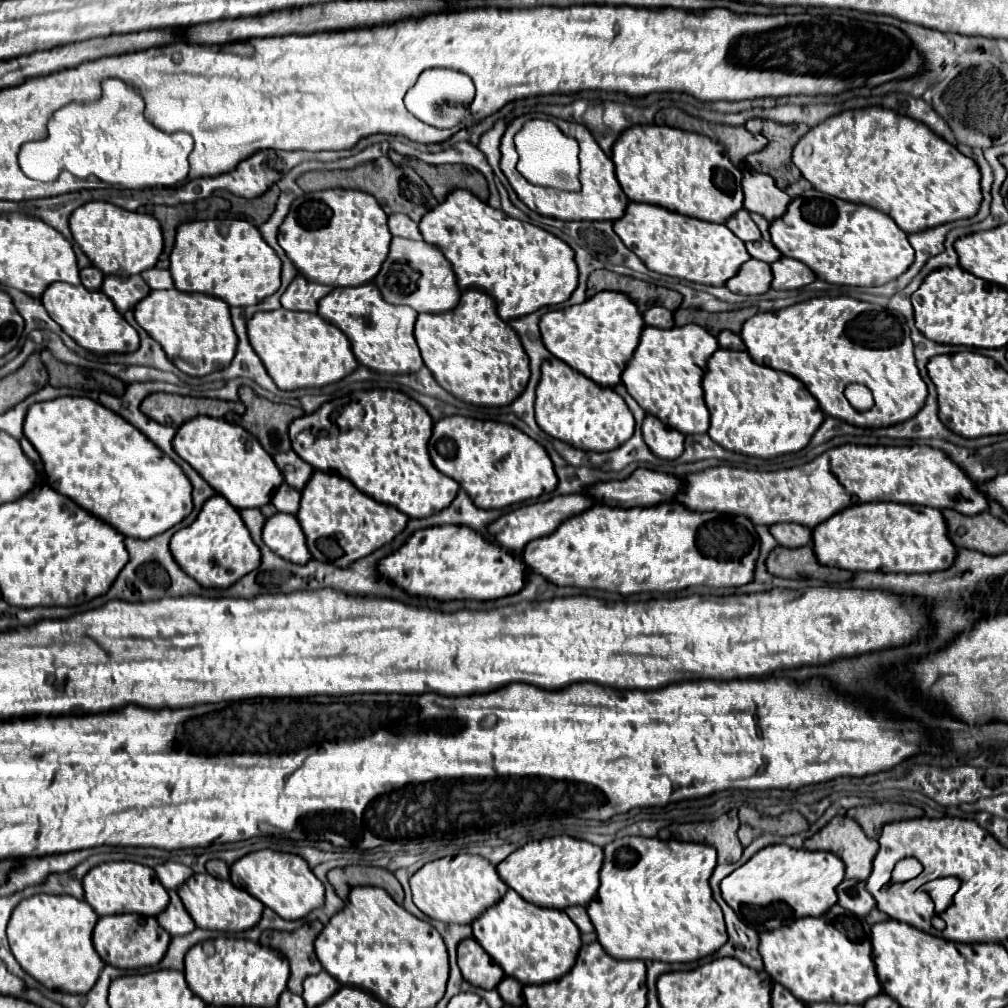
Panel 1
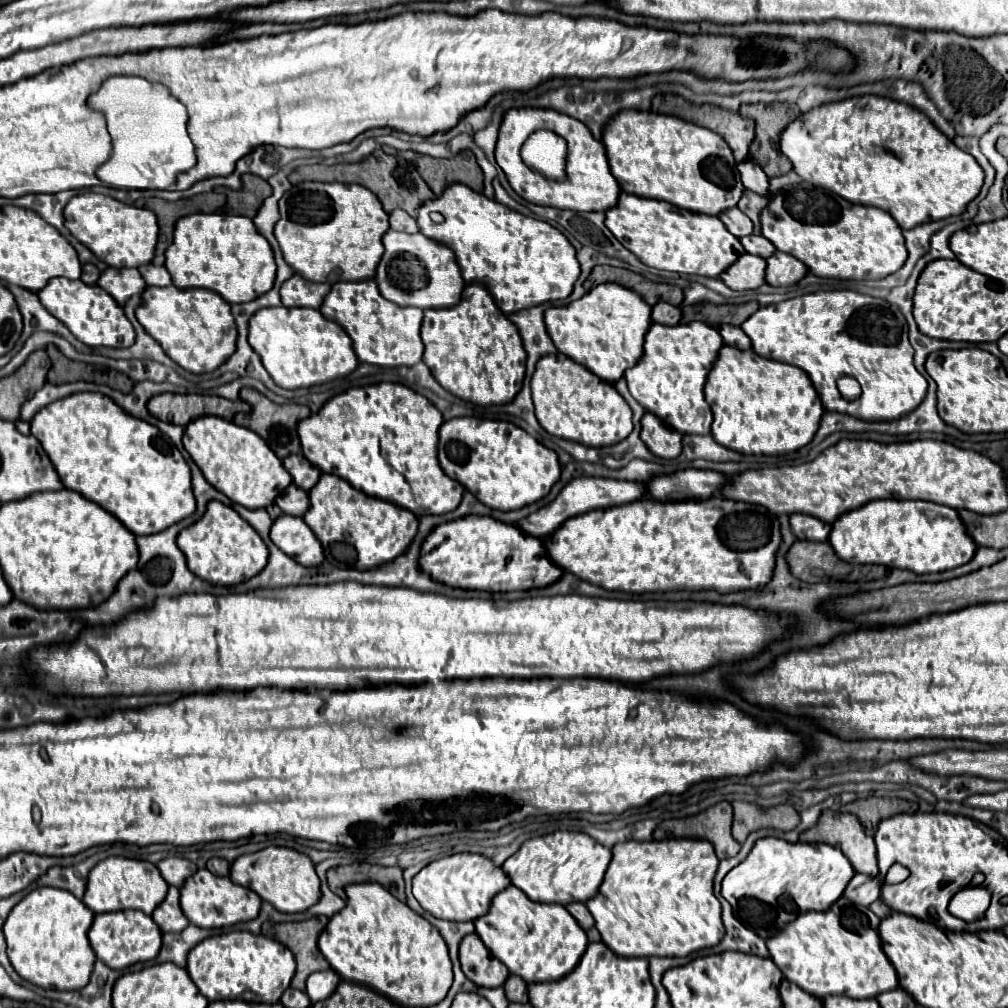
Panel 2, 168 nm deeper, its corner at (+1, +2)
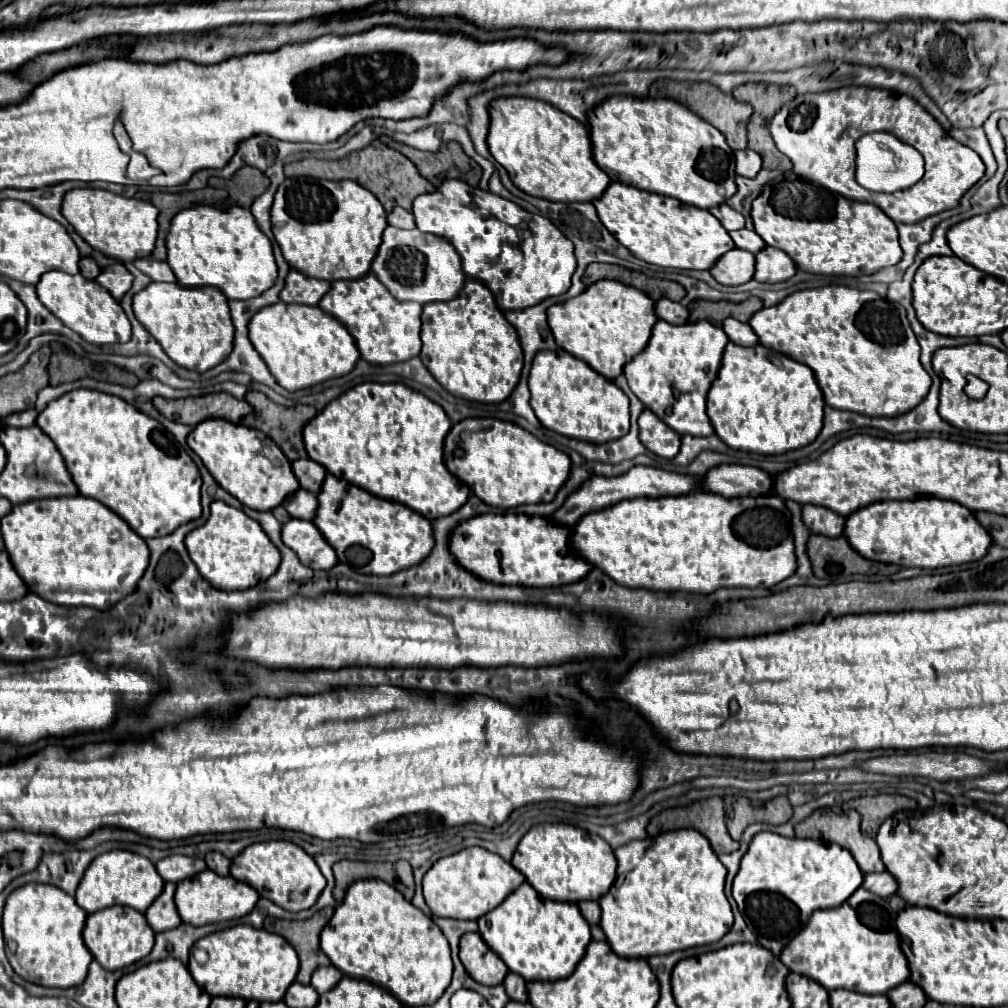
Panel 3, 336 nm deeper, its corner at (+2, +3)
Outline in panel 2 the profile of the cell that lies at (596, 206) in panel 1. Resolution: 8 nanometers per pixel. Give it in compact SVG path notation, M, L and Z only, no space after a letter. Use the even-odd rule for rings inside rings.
M511 109L505 113L503 123L499 127L499 141L495 149L497 165L507 175L513 191L527 199L529 203L555 207L555 209L571 209L571 211L609 211L609 207L617 205L619 185L617 179L609 171L609 163L605 157L605 147L601 141L593 139L591 131L577 119L571 119L553 109ZM537 129L551 129L567 139L569 155L567 155L567 181L551 181L531 171L519 157L519 147L523 141Z

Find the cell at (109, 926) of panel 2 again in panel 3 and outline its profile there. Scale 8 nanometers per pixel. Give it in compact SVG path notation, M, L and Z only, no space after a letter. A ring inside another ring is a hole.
M110 906L106 910L90 914L82 936L84 936L84 944L92 952L94 960L98 960L98 964L102 964L102 968L106 968L106 970L124 968L128 964L148 956L154 946L154 932L148 926L144 914L134 908L128 908L128 906Z

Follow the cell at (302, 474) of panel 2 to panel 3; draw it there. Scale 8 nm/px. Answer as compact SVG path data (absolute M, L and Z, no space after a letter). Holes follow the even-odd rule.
M296 460L296 462L292 462L292 468L294 468L294 474L296 474L300 486L308 492L318 494L318 490L322 488L326 470L314 460Z

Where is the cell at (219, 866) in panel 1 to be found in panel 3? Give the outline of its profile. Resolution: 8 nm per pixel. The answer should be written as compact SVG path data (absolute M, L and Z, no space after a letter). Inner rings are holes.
M208 852L206 854L206 864L210 870L214 870L220 876L228 876L230 874L230 860L226 856L222 856L220 852Z

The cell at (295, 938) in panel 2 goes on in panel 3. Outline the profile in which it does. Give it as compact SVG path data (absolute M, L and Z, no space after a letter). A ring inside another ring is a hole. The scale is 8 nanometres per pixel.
M316 912L308 920L278 920L276 932L284 936L300 956L300 970L296 982L310 984L312 972L320 966L328 966L330 958L320 948L320 932L326 926L328 918Z

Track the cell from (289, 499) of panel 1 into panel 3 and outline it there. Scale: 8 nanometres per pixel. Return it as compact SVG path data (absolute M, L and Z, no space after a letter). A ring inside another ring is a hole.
M300 488L294 494L290 494L284 504L282 504L292 518L300 518L300 520L314 520L314 514L318 510L318 498L314 494L310 494L308 490Z

